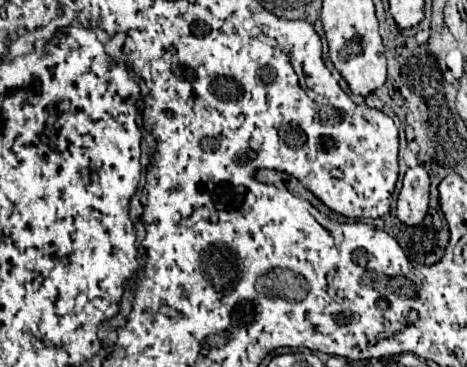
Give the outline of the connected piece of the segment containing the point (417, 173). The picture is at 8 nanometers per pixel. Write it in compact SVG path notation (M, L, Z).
M424 167L408 169L404 175L404 185L398 195L396 217L404 225L420 225L428 211L428 189L430 177Z

